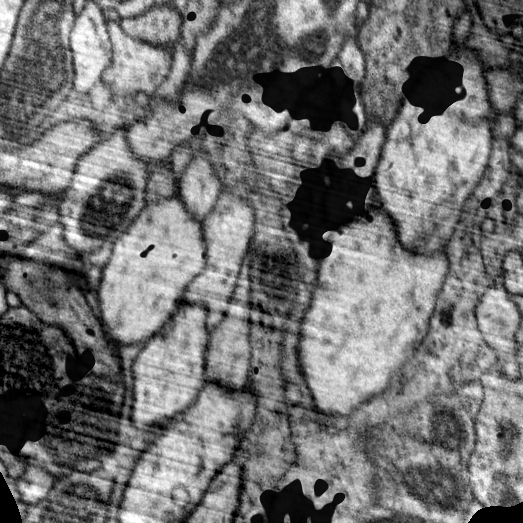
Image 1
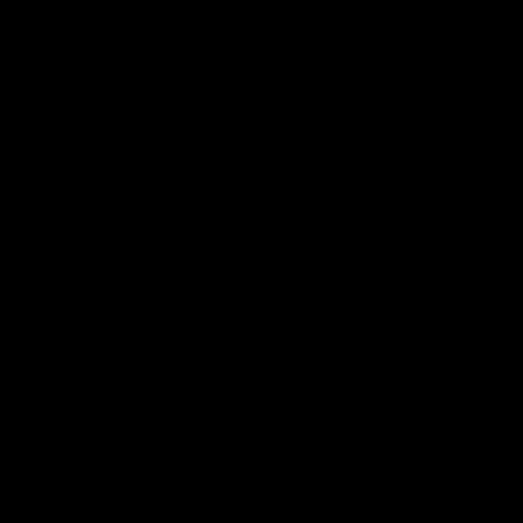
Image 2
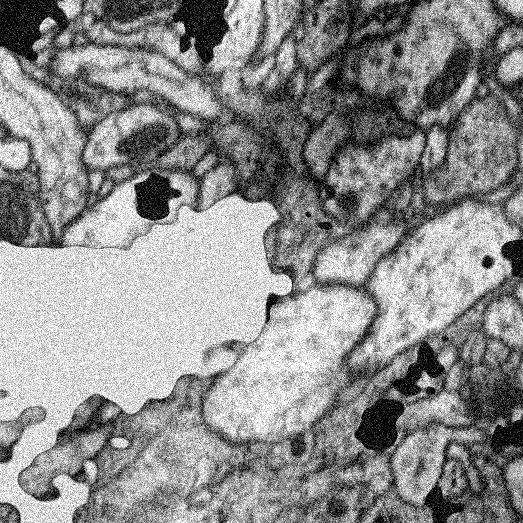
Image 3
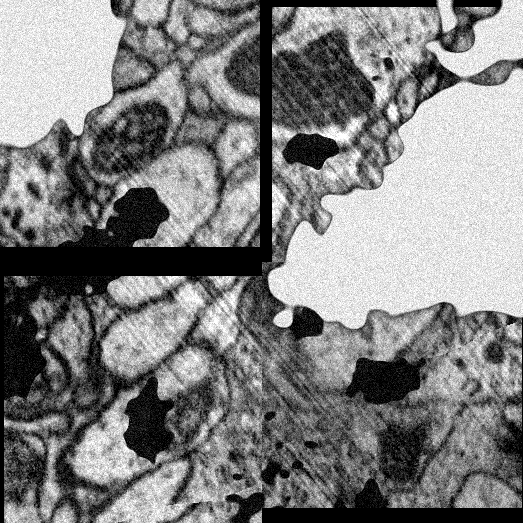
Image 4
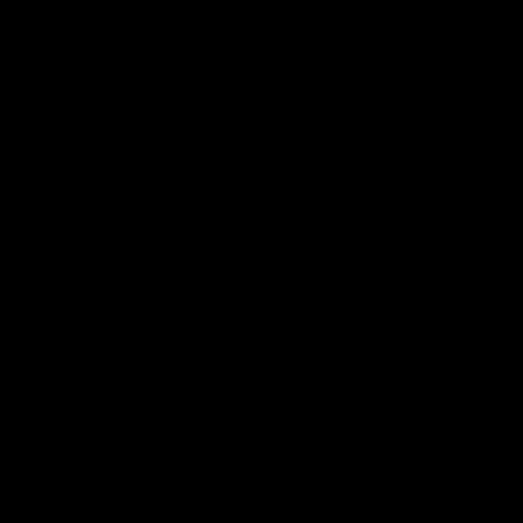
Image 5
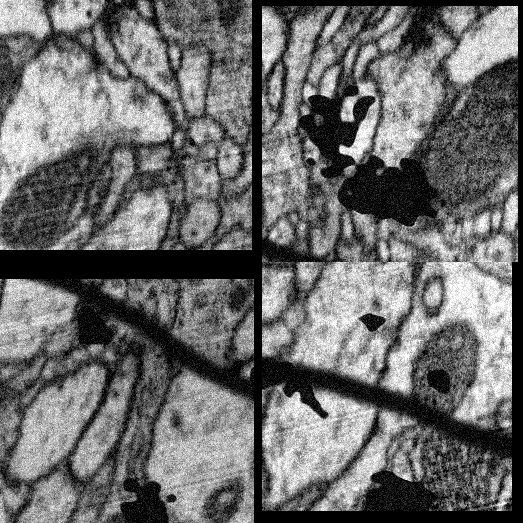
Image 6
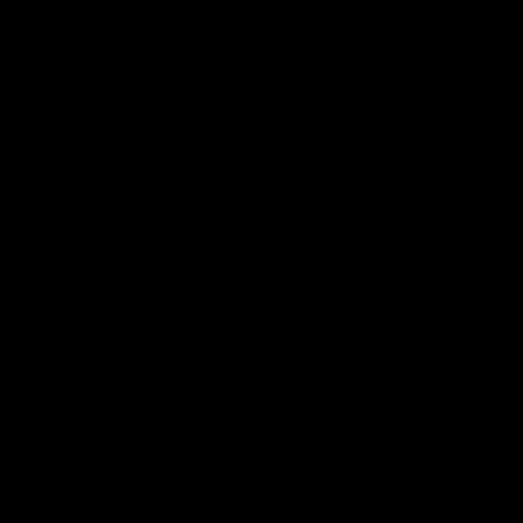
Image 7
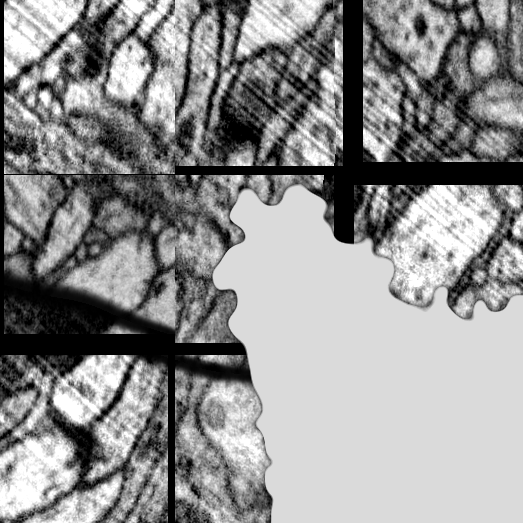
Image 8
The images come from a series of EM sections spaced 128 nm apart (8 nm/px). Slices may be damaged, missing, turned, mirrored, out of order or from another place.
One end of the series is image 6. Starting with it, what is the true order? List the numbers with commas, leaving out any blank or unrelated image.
6, 8, 3, 1, 4

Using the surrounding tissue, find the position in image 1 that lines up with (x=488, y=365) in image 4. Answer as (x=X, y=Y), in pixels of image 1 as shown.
(x=502, y=310)

